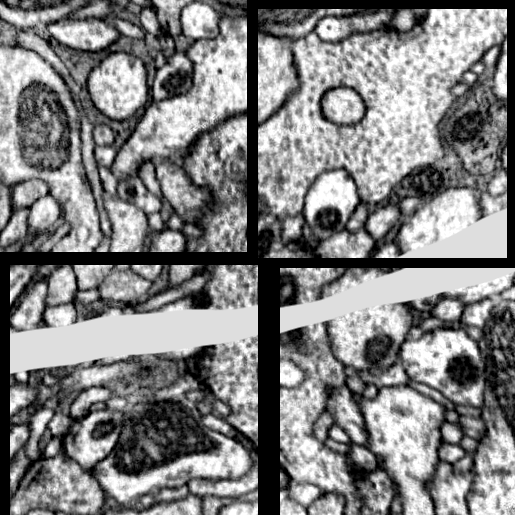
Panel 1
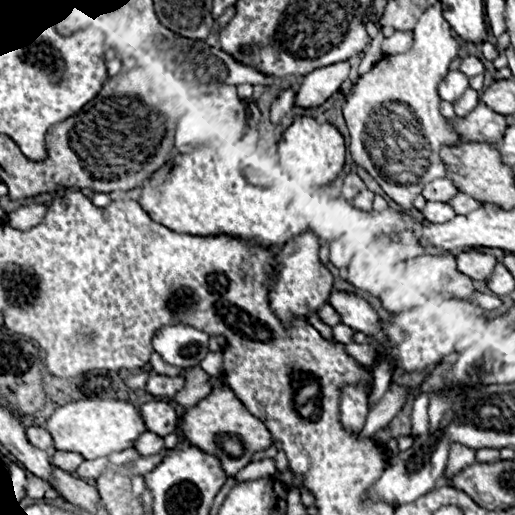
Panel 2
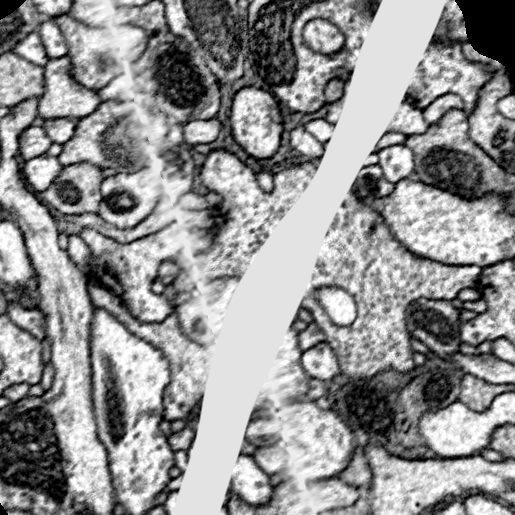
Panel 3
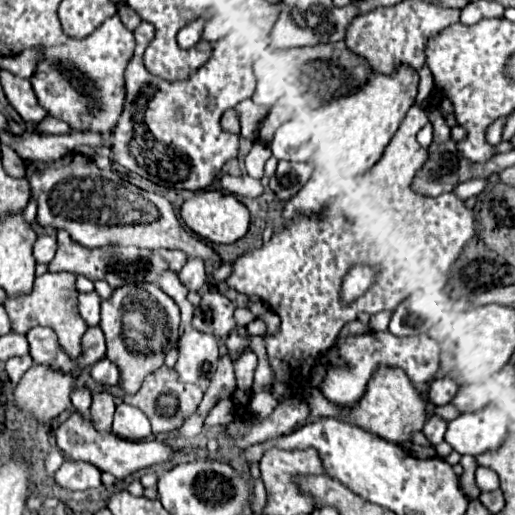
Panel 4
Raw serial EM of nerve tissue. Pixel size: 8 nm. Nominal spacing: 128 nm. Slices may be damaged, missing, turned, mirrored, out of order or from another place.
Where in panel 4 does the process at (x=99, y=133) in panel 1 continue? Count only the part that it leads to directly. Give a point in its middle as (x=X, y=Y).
(x=118, y=266)

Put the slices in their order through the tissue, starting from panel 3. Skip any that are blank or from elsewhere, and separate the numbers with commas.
3, 4, 1, 2

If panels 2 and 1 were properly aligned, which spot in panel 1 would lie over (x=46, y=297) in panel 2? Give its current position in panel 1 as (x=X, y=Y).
(x=424, y=95)

